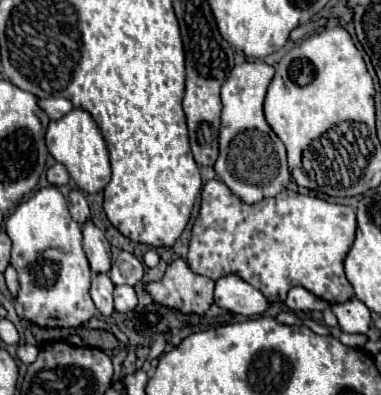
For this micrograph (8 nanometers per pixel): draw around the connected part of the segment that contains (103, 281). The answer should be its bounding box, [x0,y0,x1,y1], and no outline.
[91,273,115,317]

